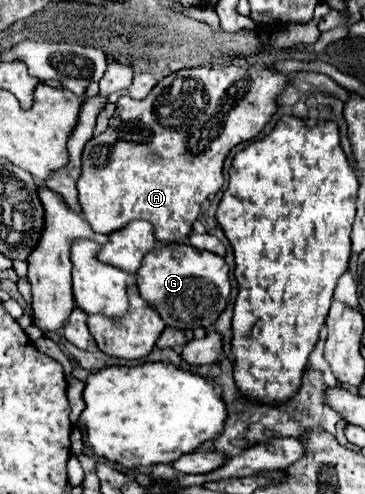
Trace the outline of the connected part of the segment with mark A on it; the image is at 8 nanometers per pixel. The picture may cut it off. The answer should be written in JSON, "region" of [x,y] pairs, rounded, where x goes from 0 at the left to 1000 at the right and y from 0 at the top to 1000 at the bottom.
{"region":[[[564,130],[504,138],[444,158],[395,202],[329,194],[301,255],[274,275],[258,275],[230,296],[225,312],[214,405],[252,466],[274,470],[274,457],[345,457],[362,445],[405,445],[438,490],[493,490],[515,482],[532,445],[548,437],[548,413],[586,397],[614,372],[614,320],[647,291],[690,283],[723,259],[756,227],[762,190],[784,174],[789,154],[729,134],[668,142],[619,130]]]}

